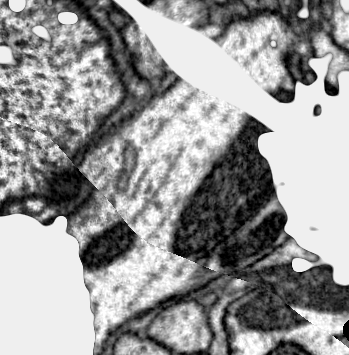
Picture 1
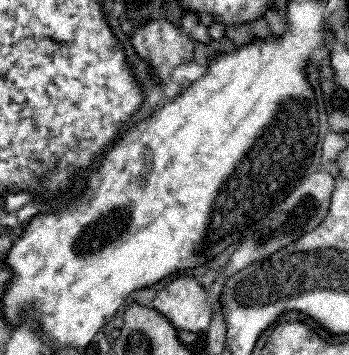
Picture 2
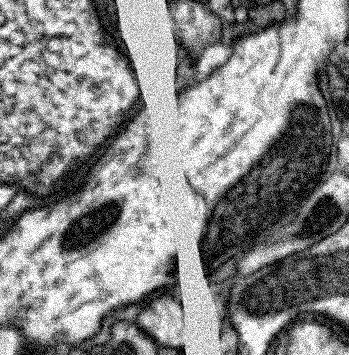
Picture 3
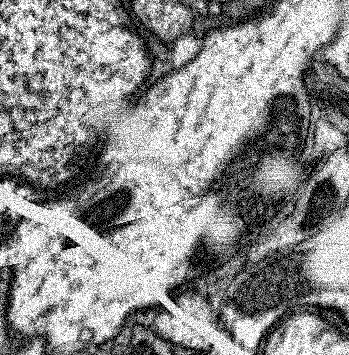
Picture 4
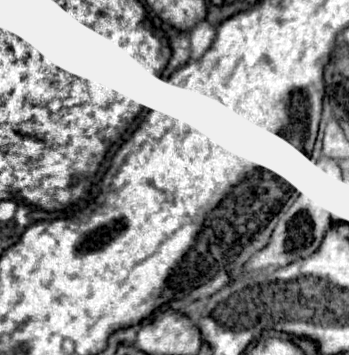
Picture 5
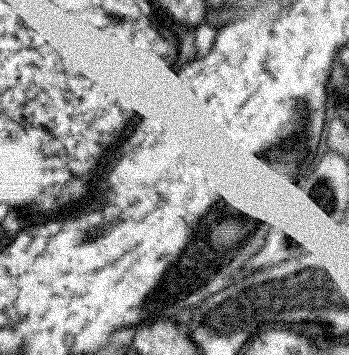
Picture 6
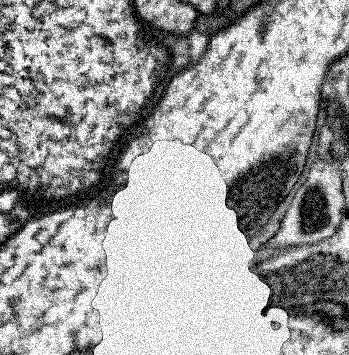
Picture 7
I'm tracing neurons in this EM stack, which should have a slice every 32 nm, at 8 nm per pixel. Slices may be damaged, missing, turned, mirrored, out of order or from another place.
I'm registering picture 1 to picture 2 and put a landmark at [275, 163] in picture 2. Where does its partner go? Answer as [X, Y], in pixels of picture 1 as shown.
[247, 177]

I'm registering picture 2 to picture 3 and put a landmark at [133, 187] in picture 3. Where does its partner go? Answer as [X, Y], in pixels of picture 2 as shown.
[140, 195]

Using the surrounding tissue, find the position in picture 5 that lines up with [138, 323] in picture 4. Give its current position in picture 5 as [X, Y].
[120, 336]

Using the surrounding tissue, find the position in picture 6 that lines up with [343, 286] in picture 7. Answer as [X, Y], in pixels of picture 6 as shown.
[332, 300]

